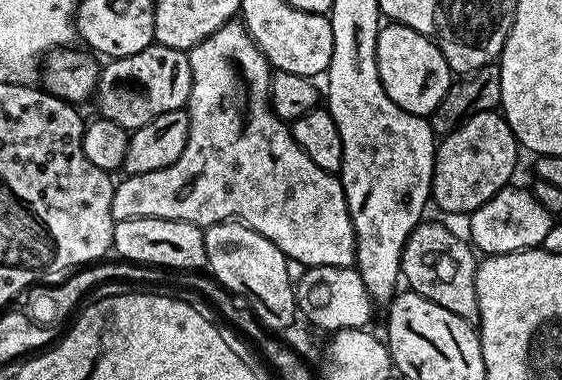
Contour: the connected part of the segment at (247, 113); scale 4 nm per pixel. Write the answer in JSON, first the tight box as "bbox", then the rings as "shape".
{"bbox":[113,20,356,267],"shape":[[[239,20],[227,21],[225,25],[218,27],[218,31],[214,31],[212,35],[202,39],[202,43],[198,43],[192,49],[187,50],[187,55],[190,59],[192,86],[190,87],[190,99],[186,106],[188,115],[186,147],[182,151],[182,155],[178,155],[178,159],[170,167],[162,167],[158,171],[150,171],[149,173],[134,173],[125,176],[123,178],[125,181],[121,185],[119,182],[113,188],[113,222],[125,221],[131,217],[157,217],[158,219],[189,221],[195,225],[207,227],[219,221],[239,221],[241,225],[249,225],[251,229],[258,231],[258,235],[266,235],[266,239],[270,239],[270,243],[274,243],[280,248],[285,257],[298,259],[298,262],[306,267],[313,265],[351,266],[356,260],[356,232],[352,226],[346,195],[339,176],[318,167],[318,163],[314,163],[314,159],[310,159],[310,155],[306,155],[306,151],[302,151],[302,147],[298,147],[298,143],[292,138],[291,128],[273,111],[272,104],[268,101],[268,84],[272,78],[273,70],[262,55],[260,48],[254,43],[254,39],[248,34],[247,29]]]}

